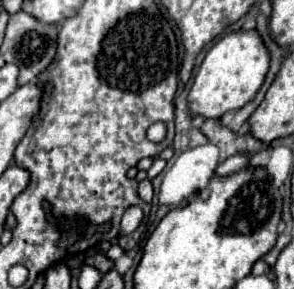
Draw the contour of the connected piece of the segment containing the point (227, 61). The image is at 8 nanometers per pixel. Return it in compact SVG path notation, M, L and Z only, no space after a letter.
M236 31L222 37L214 47L206 53L198 75L194 77L192 89L188 93L188 109L190 115L196 117L218 117L218 107L244 107L254 99L258 89L264 83L268 71L270 55L264 47L260 35L256 31Z

